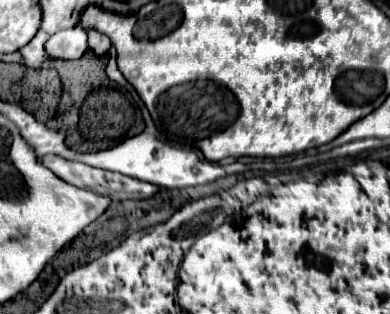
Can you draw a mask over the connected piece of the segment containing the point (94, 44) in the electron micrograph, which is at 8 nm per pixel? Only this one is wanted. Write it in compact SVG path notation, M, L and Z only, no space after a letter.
M89 32L89 48L97 54L97 56L105 56L111 48L111 42L107 36L99 34L99 32Z

